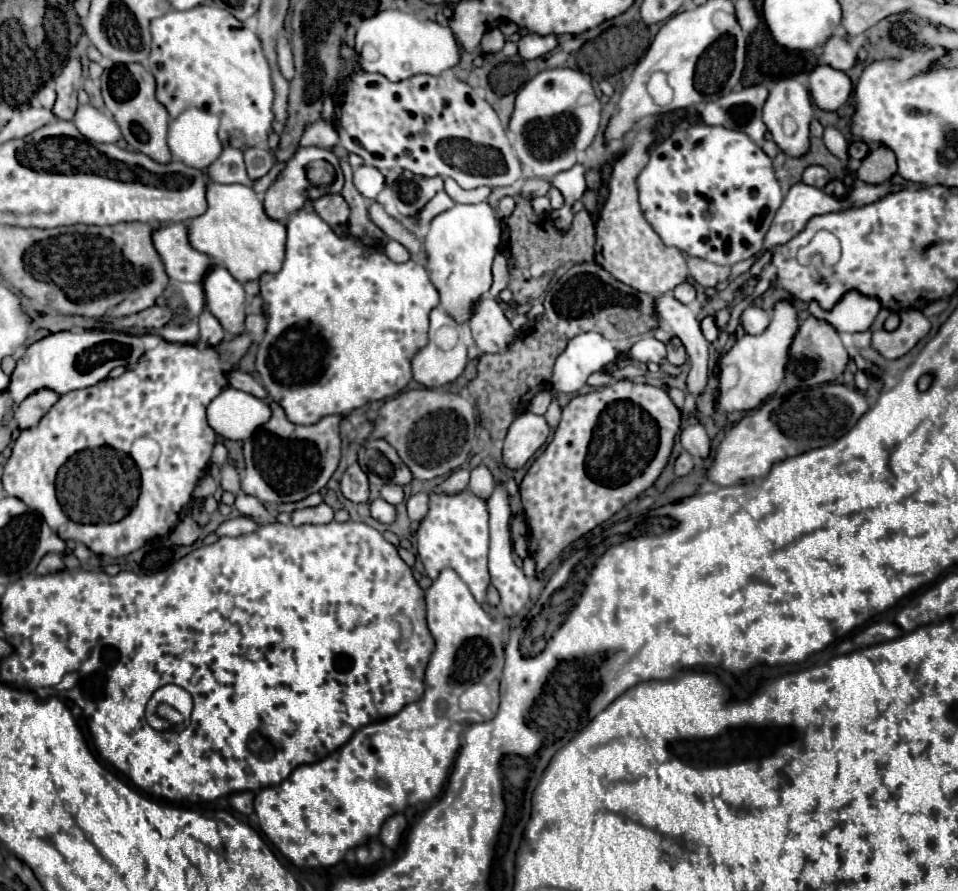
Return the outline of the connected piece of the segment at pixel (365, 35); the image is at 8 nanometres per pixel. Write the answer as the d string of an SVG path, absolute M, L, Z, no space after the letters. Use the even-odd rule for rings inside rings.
M384 10L384 12L378 12L376 16L364 20L356 32L356 52L358 52L360 68L364 72L378 72L394 82L416 76L416 74L438 76L444 70L448 70L460 62L460 48L456 44L454 32L448 26L430 22L430 20L420 20L414 14L400 12L400 10Z

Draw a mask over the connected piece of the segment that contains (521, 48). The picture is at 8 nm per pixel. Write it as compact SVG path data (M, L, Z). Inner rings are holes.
M528 32L526 36L522 36L518 40L518 52L520 52L522 58L534 60L534 58L538 58L538 56L554 50L556 44L558 42L556 42L554 34L550 34L550 36L538 36L536 32Z

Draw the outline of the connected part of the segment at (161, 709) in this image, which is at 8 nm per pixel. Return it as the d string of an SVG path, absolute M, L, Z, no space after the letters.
M161 704L158 706L157 714L160 717L168 720L173 725L179 725L179 724L182 724L183 722L183 718L181 714L177 710L175 710L173 707L165 704Z

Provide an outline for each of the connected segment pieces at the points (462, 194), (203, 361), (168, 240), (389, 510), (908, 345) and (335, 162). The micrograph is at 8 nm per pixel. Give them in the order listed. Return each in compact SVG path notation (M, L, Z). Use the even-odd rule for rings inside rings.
M446 178L444 186L446 186L448 196L454 202L460 202L460 204L478 204L478 202L484 202L492 194L492 188L488 188L488 186L480 186L480 188L474 188L474 190L462 190L458 186L458 182L452 180L452 178Z
M162 340L154 350L146 352L136 368L126 370L120 378L106 378L102 384L82 388L68 392L60 396L60 400L52 406L52 410L34 426L20 432L18 440L14 442L12 456L8 458L4 466L2 484L6 494L16 496L26 506L38 510L44 520L62 536L62 540L76 540L86 544L94 554L98 556L110 556L120 558L126 556L138 548L142 548L148 542L166 538L176 522L182 518L182 512L186 510L188 502L192 500L192 492L198 484L198 480L204 476L206 466L210 464L210 454L216 444L216 432L206 422L206 406L222 392L222 388L228 386L226 380L226 366L216 364L216 350L214 348L202 348L200 344L172 344ZM136 438L152 438L160 444L162 454L154 468L142 470L142 484L138 500L128 516L124 516L120 522L110 524L76 524L72 522L60 508L56 500L56 474L60 466L76 452L84 448L102 448L110 446L120 452L128 452L132 442Z
M176 222L166 228L156 228L152 240L172 280L202 282L202 276L210 270L212 260L190 246L186 224L188 222Z
M376 498L370 502L370 514L374 520L382 522L382 524L392 524L396 522L396 506L388 504L382 498Z
M920 310L900 312L900 326L892 332L876 330L872 334L872 348L888 360L896 360L908 354L932 328L930 320Z
M300 146L296 150L296 154L286 162L284 170L278 174L278 178L274 180L274 184L266 190L266 194L264 194L264 210L274 220L286 220L286 216L290 216L290 212L298 212L298 208L302 208L302 204L306 204L306 196L310 196L310 200L318 200L324 194L340 194L342 186L344 186L344 176L342 176L340 160L334 156L334 152L322 150L322 148L316 148L316 146L306 146L306 148ZM312 160L328 160L336 168L336 184L320 186L320 188L310 186L310 182L304 176L304 166L308 162L312 162ZM302 192L306 192L306 196L302 196Z

